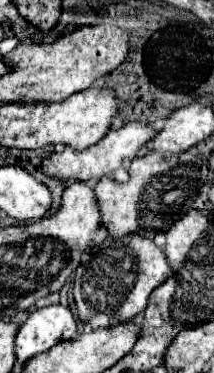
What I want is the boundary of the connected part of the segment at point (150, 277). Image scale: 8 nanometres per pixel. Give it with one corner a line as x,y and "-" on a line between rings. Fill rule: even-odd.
138,233
124,235
122,239
108,237
100,247
92,247
84,253
80,265
74,271
74,299
78,317
96,327
110,327
128,319
134,319
148,305
150,293
172,275
172,267
164,255
164,249
150,237

